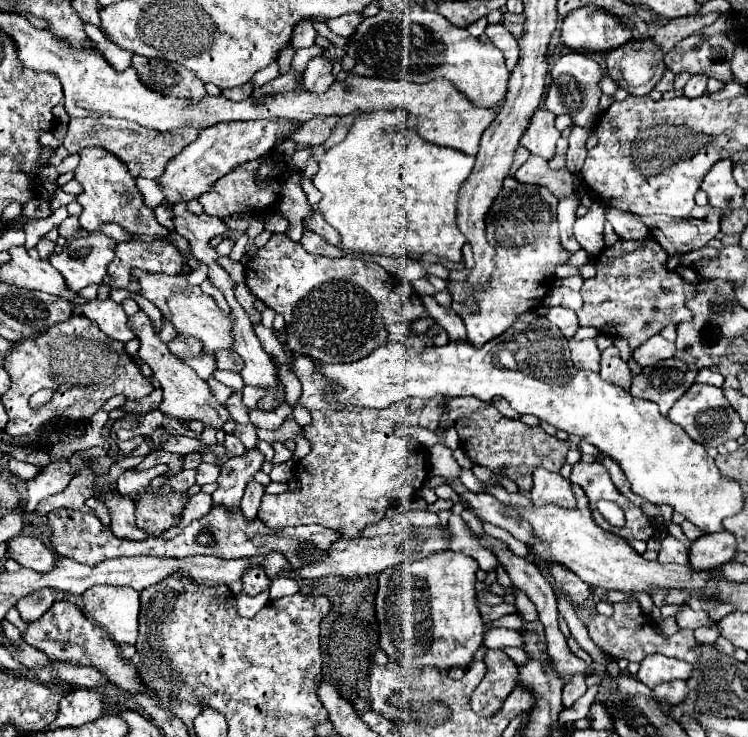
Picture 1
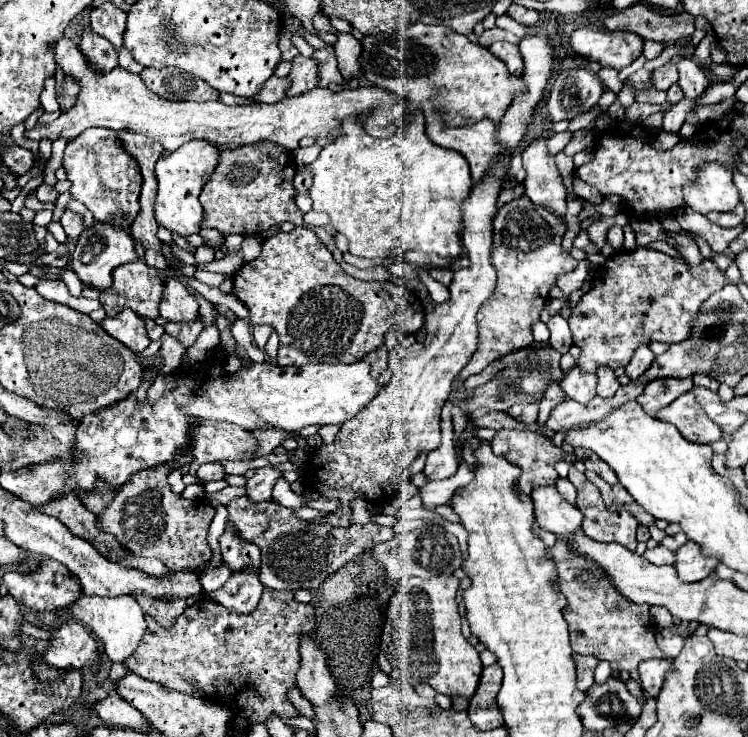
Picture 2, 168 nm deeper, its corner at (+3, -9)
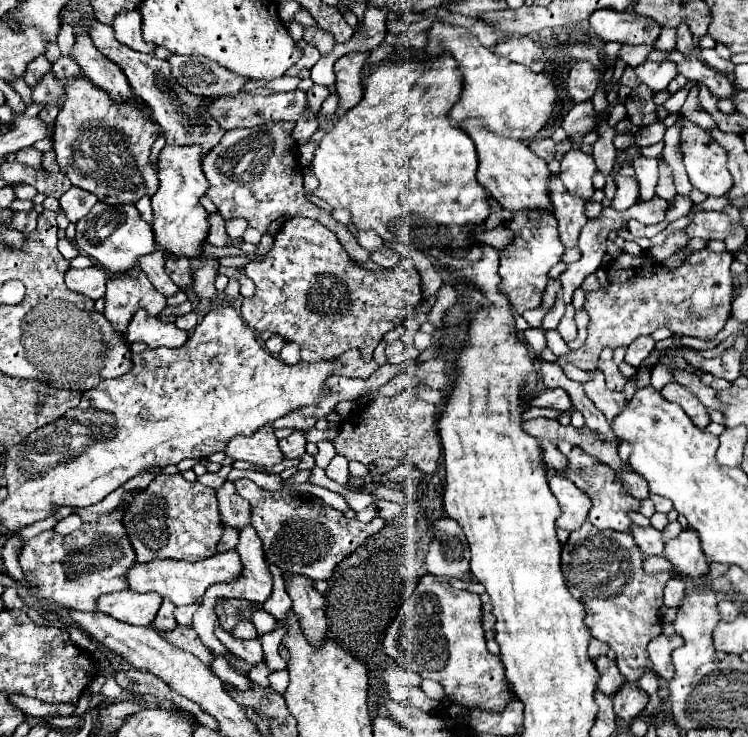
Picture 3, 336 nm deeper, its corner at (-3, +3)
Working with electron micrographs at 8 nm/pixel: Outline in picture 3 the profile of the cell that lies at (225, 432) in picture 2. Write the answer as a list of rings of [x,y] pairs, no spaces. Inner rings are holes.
[[[270,424],[258,428],[252,436],[234,436],[234,440],[226,444],[224,452],[234,460],[246,460],[250,464],[272,466],[282,462],[282,452]]]

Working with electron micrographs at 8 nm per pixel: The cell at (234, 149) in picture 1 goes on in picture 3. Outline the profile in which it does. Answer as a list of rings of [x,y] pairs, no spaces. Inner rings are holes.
[[[164,146],[158,158],[158,192],[152,196],[152,210],[154,210],[154,238],[156,244],[160,244],[160,250],[170,250],[178,256],[186,256],[186,258],[194,258],[200,254],[200,244],[206,240],[208,236],[208,212],[204,210],[204,206],[200,204],[200,198],[206,194],[208,190],[208,180],[202,172],[202,152],[198,152],[198,148],[182,148],[182,146]]]

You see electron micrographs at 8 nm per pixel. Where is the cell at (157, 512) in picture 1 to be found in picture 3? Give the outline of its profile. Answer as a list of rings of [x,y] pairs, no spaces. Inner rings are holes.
[[[156,474],[142,490],[136,490],[132,502],[122,508],[122,524],[130,536],[138,562],[156,558],[174,558],[198,562],[216,554],[222,538],[222,522],[218,516],[216,490],[200,482],[188,482],[184,476]]]

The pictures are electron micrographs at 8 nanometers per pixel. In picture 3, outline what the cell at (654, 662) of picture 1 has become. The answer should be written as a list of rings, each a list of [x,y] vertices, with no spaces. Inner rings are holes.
[[[676,634],[676,636],[656,636],[650,644],[648,644],[648,656],[650,656],[650,662],[652,662],[652,670],[664,678],[664,680],[670,680],[674,676],[674,668],[672,668],[672,660],[670,660],[670,654],[672,650],[676,650],[678,646],[682,646],[684,640]]]

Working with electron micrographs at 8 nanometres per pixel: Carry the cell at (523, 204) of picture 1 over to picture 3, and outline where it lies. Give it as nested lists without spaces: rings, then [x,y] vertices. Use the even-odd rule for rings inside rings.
[[[522,210],[514,212],[512,220],[504,222],[514,232],[514,240],[500,248],[500,292],[504,292],[518,314],[542,304],[542,294],[548,282],[550,268],[562,260],[564,244],[558,236],[558,224],[550,210]]]

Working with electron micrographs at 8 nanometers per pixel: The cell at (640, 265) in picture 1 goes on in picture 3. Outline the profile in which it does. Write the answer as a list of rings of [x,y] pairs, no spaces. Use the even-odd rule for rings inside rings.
[[[708,248],[692,252],[686,256],[684,264],[678,268],[668,268],[662,262],[656,262],[650,258],[650,254],[632,256],[628,252],[622,252],[618,258],[614,258],[608,264],[608,286],[602,286],[598,292],[586,292],[586,312],[590,316],[588,322],[588,338],[580,350],[568,352],[566,356],[558,358],[558,364],[564,366],[566,362],[572,362],[574,366],[582,370],[596,370],[598,368],[598,356],[602,348],[620,348],[630,346],[638,336],[652,334],[656,328],[668,328],[674,334],[694,336],[702,340],[714,338],[726,324],[730,314],[730,300],[732,300],[732,254],[730,252],[712,252]]]

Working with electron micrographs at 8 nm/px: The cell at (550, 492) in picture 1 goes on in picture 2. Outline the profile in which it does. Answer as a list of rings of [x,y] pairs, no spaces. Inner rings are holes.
[[[556,486],[534,488],[532,500],[536,522],[542,530],[558,534],[558,538],[570,536],[580,530],[582,512],[574,504],[566,502],[562,494],[556,490]]]

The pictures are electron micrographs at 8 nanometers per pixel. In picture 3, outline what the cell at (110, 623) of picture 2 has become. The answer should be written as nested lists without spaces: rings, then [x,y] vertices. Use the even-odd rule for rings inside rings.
[[[122,590],[122,592],[102,594],[96,600],[94,612],[112,616],[132,626],[148,626],[156,618],[160,602],[162,602],[162,596],[154,592],[140,594],[134,590]]]

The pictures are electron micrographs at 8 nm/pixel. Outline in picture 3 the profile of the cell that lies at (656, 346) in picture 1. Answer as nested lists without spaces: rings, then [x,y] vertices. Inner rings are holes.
[[[640,336],[638,340],[634,340],[630,346],[628,346],[628,352],[626,352],[626,362],[634,368],[638,368],[646,358],[648,354],[654,350],[654,340],[652,336]]]

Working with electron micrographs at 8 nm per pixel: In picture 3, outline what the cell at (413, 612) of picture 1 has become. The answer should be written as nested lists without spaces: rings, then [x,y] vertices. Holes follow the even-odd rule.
[[[424,574],[386,630],[386,656],[422,678],[440,682],[444,692],[466,708],[480,706],[486,710],[502,710],[512,692],[500,658],[486,650],[484,630],[480,626],[480,606],[478,594],[454,590],[444,576]]]

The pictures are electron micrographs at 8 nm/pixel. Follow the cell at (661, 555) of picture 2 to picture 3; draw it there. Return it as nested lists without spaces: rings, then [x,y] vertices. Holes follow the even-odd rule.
[[[632,526],[632,536],[644,554],[662,554],[666,548],[666,542],[662,540],[662,532],[658,532],[652,526],[648,526],[648,528]]]

